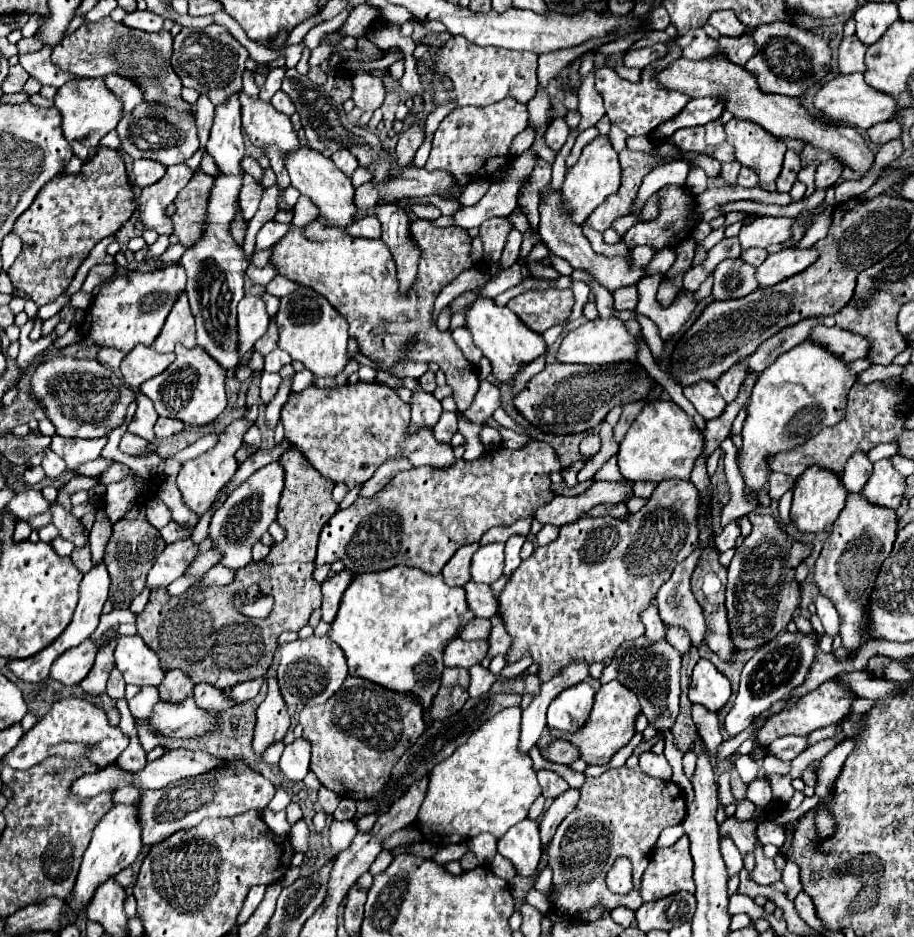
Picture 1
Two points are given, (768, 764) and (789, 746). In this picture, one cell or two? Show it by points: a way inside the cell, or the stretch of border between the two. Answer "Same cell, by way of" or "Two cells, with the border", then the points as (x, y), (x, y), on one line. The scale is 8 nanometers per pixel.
Two cells, with the border (769, 754), (772, 754), (773, 756), (780, 758), (781, 760), (783, 760), (783, 762), (790, 763)

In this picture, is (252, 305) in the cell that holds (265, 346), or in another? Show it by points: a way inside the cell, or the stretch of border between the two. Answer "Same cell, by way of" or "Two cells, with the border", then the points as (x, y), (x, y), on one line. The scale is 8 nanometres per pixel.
Two cells, with the border (254, 349), (255, 342), (267, 332), (268, 325), (272, 319)

